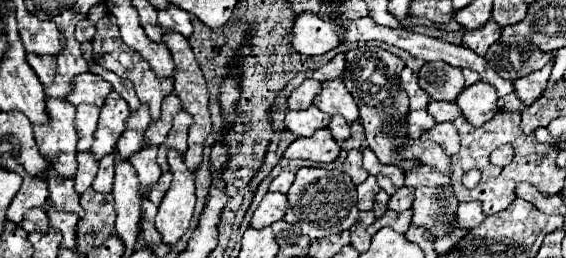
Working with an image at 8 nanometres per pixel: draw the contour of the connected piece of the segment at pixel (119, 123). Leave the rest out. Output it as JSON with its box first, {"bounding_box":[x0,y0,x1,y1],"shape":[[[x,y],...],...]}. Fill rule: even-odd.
{"bounding_box":[91,92,131,160],"shape":[[[111,92],[105,100],[105,106],[101,108],[95,142],[91,146],[95,160],[101,160],[105,154],[111,154],[115,150],[117,140],[121,138],[123,130],[127,128],[129,114],[131,112],[129,112],[127,102],[117,92]]]}

